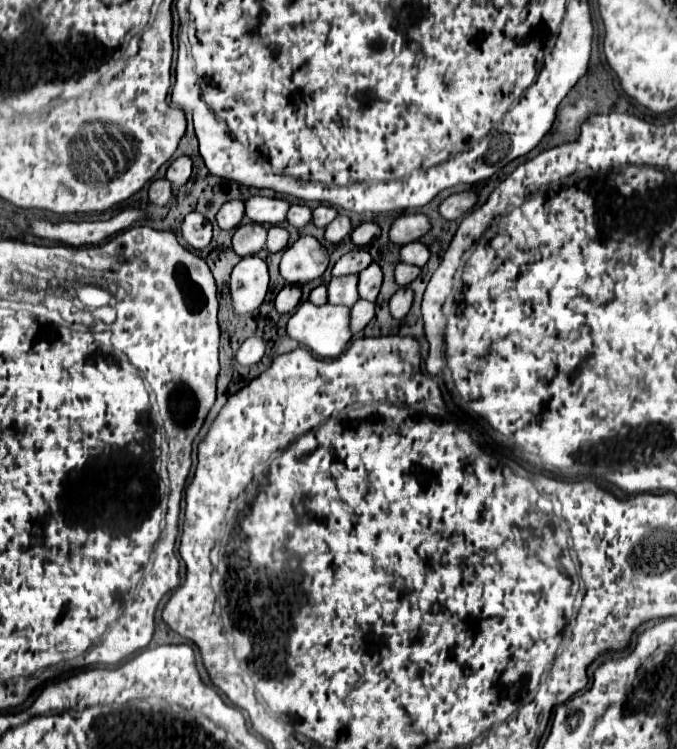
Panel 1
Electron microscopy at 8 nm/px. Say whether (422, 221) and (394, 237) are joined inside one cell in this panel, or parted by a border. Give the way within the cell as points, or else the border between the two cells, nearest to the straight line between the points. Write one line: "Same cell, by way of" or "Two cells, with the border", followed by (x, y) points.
Same cell, by way of (408, 231)

